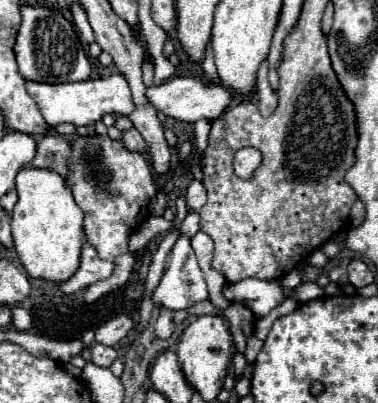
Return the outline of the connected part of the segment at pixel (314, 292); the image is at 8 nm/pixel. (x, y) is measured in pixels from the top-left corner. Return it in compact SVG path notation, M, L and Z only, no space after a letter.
M305 282L295 290L295 298L299 302L311 302L323 296L323 288L319 288L315 282Z

